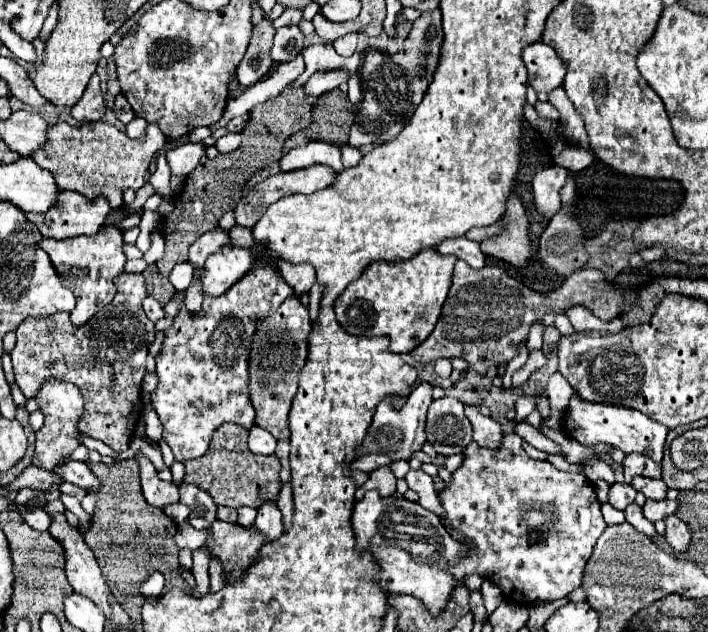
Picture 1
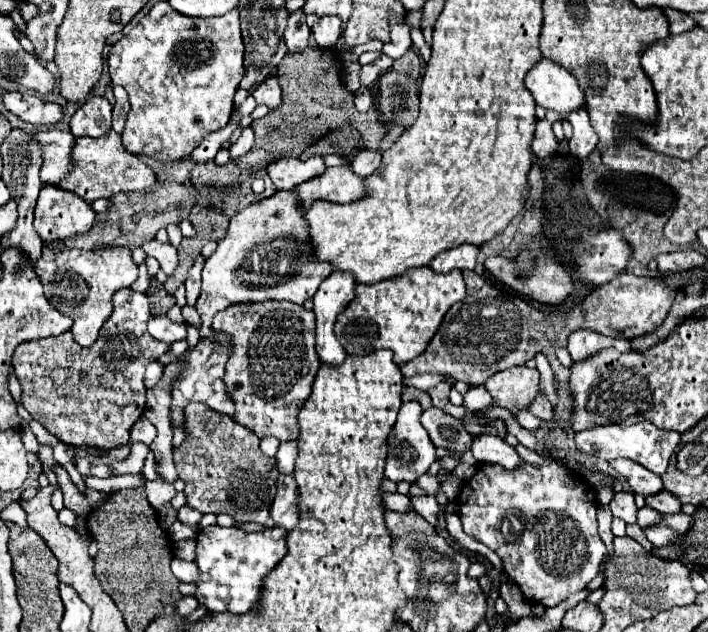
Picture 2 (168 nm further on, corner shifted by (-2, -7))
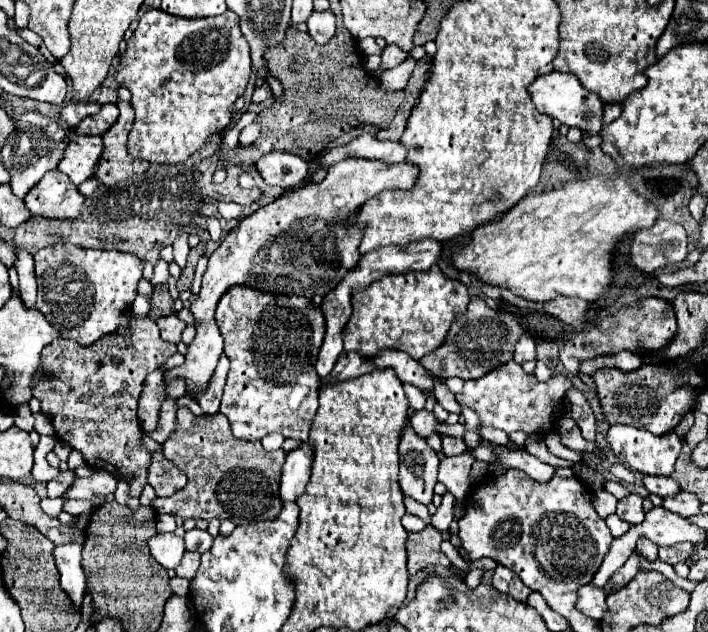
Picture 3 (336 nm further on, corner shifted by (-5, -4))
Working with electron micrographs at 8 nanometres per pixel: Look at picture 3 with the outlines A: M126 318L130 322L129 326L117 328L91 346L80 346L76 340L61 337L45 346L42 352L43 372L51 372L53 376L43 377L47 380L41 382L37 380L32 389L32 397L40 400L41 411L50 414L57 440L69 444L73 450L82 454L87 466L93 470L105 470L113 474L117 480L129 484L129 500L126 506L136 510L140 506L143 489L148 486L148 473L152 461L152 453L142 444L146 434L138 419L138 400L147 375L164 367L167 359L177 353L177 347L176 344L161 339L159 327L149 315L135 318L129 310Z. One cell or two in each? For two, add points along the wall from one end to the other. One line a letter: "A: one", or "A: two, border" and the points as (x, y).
A: one

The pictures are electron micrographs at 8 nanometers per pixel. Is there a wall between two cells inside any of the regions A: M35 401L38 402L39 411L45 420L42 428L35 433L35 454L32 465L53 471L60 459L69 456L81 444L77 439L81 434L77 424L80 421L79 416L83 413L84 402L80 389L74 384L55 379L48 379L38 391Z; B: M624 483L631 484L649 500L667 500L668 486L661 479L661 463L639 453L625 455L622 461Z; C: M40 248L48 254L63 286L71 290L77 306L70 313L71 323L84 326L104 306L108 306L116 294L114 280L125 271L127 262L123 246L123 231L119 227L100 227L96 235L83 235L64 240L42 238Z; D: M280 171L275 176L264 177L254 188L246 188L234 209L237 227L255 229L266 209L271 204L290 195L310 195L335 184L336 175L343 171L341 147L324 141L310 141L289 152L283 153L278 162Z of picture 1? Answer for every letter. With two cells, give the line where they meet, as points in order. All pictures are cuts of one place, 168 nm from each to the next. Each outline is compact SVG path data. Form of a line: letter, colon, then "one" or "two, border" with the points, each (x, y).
A: one
B: two, border (660, 479), (639, 475), (631, 484)
C: one
D: two, border (281, 172), (298, 170), (314, 164), (324, 164), (336, 173)

